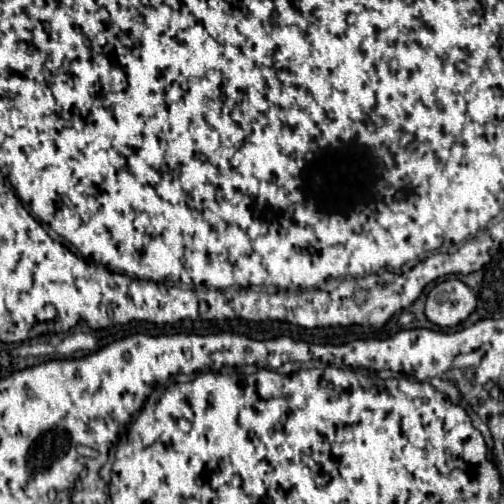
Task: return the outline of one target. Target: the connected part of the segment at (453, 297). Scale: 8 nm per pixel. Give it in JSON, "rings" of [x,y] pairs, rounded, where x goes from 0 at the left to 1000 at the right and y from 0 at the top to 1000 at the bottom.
{"rings":[[[885,556],[865,563],[845,591],[845,631],[873,651],[909,647],[940,619],[940,611],[940,579],[913,556]]]}

